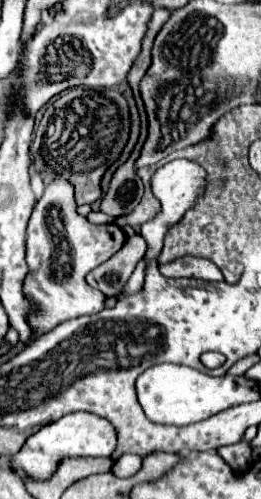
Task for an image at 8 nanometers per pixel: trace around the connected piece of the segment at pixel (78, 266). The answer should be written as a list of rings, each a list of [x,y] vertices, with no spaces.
[[[56,178],[46,184],[42,198],[34,204],[26,230],[26,262],[30,274],[26,276],[24,292],[30,300],[34,300],[34,304],[38,304],[34,316],[30,316],[34,336],[46,334],[64,320],[96,314],[104,308],[106,296],[88,286],[86,274],[114,256],[114,252],[118,252],[124,242],[126,234],[118,224],[96,226],[90,224],[86,216],[76,212],[74,186],[70,186],[66,178]]]

